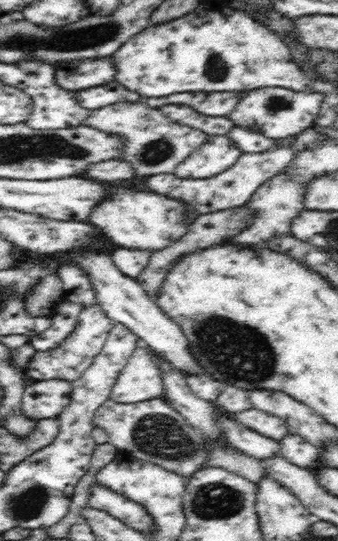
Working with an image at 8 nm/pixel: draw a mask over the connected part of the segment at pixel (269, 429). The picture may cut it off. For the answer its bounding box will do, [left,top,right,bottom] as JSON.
[232,409,289,442]

